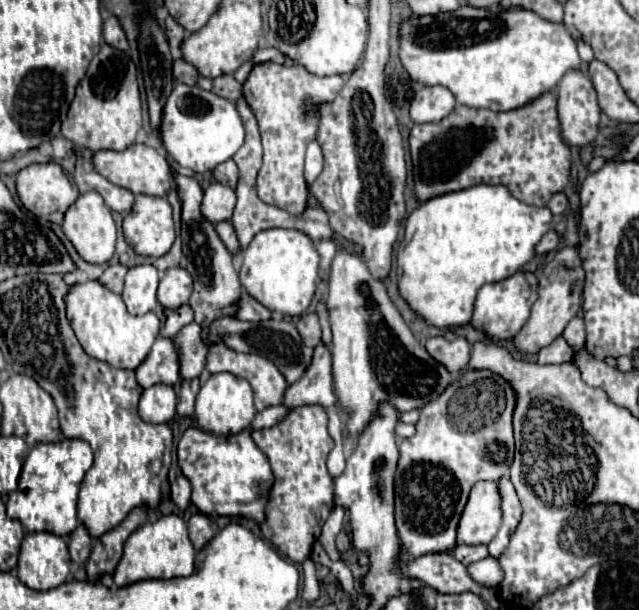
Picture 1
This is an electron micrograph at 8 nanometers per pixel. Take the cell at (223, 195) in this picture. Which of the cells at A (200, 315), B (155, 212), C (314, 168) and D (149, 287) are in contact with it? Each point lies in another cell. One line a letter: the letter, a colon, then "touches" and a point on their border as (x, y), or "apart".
A: touches (201, 212)
B: apart
C: apart
D: apart

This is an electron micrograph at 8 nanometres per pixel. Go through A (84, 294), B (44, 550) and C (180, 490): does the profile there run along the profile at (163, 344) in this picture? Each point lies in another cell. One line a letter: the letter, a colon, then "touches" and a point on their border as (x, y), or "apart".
A: touches (148, 353)
B: apart
C: apart

